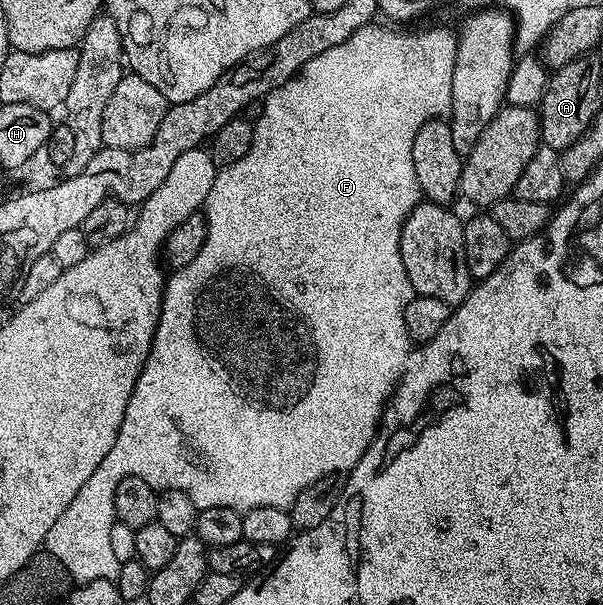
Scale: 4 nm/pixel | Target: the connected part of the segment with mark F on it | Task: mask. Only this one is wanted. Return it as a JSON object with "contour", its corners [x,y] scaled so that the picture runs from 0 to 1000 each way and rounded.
{"contour":[[[615,41],[604,48],[590,48],[590,55],[584,55],[584,61],[577,61],[577,68],[564,68],[564,74],[556,74],[551,81],[531,88],[531,94],[517,94],[517,101],[511,101],[501,109],[494,122],[488,124],[471,140],[464,140],[464,147],[458,147],[453,154],[441,159],[439,164],[433,165],[434,192],[420,198],[418,246],[411,246],[411,253],[405,253],[405,260],[398,260],[398,266],[367,278],[353,291],[348,317],[338,337],[345,392],[338,398],[332,418],[325,418],[325,425],[318,425],[318,431],[312,438],[294,443],[287,450],[289,456],[284,453],[277,460],[275,479],[269,483],[269,516],[259,537],[252,577],[245,583],[242,602],[237,603],[232,623],[226,630],[226,643],[219,643],[219,656],[212,663],[212,676],[206,676],[206,696],[199,702],[199,716],[192,722],[192,736],[186,736],[186,742],[179,742],[179,755],[172,755],[172,762],[166,762],[166,769],[159,769],[159,782],[153,782],[153,788],[146,788],[146,795],[139,795],[139,802],[133,802],[133,815],[126,815],[126,821],[119,821],[119,835],[113,835],[113,841],[106,841],[106,848],[100,848],[100,856],[93,860],[93,868],[86,868],[86,874],[80,874],[80,888],[73,899],[75,909],[81,911],[86,921],[93,921],[93,927],[100,927],[100,934],[106,934],[106,940],[113,940],[118,959],[124,965],[134,967],[151,964],[153,960],[166,960],[167,957],[192,959],[196,954],[199,932],[186,914],[182,883],[186,881],[186,868],[192,863],[189,855],[192,802],[206,788],[232,788],[232,795],[245,795],[245,802],[252,802],[264,813],[277,808],[299,808],[305,815],[312,815],[312,821],[318,821],[318,835],[325,835],[332,841],[370,838],[371,841],[391,841],[403,846],[411,841],[425,841],[426,838],[479,840],[481,833],[491,828],[491,821],[498,821],[498,815],[504,815],[517,803],[532,800],[536,797],[532,792],[541,792],[546,785],[564,783],[562,787],[566,787],[569,782],[577,782],[594,767],[597,755],[604,755],[604,749],[612,742],[614,731],[627,712],[627,701],[633,698],[633,681],[638,679],[640,668],[645,666],[648,653],[653,651],[653,640],[660,635],[667,612],[673,607],[673,590],[683,579],[683,569],[670,537],[670,511],[687,488],[687,479],[677,464],[677,451],[670,451],[670,431],[663,425],[663,385],[667,383],[667,374],[673,364],[673,355],[683,352],[683,345],[697,332],[690,279],[683,279],[683,233],[695,213],[711,197],[738,192],[745,185],[750,174],[750,121],[753,119],[756,88],[760,86],[760,61],[751,50],[746,53],[738,51],[733,45],[720,45],[715,51],[690,51],[683,58],[672,58],[667,51],[645,51],[640,45],[627,43]]]}

